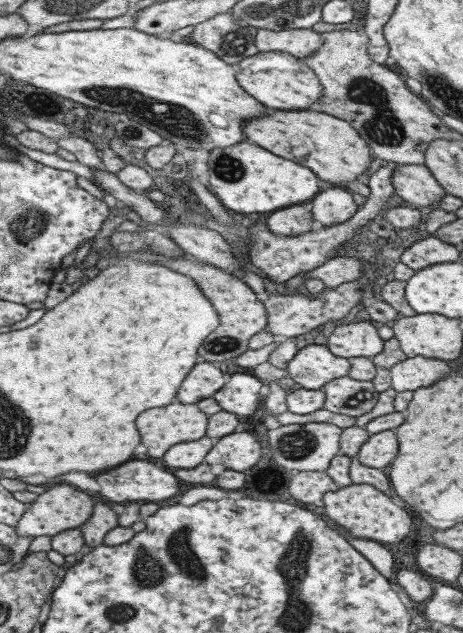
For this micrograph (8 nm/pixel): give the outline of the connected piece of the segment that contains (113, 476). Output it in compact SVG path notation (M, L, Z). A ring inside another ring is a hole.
M128 461L116 469L110 469L102 475L96 477L98 485L100 485L100 495L106 499L106 501L112 501L112 503L124 503L124 501L136 501L136 503L144 502L156 502L164 501L164 499L170 499L178 493L178 483L176 483L176 477L166 473L164 469L152 465L152 463L146 463L146 461Z

